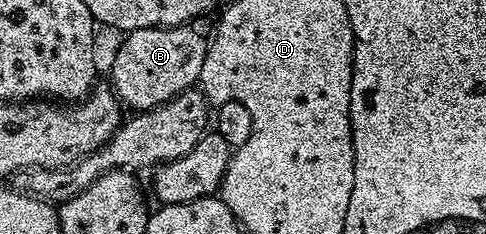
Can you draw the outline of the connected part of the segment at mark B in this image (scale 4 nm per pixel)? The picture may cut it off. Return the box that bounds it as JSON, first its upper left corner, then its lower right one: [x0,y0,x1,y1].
[110,23,208,111]

